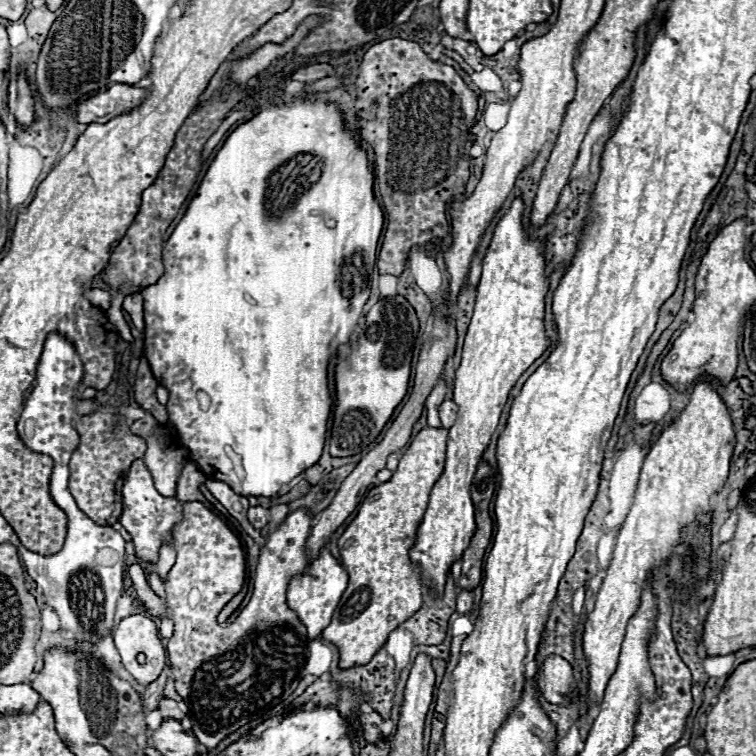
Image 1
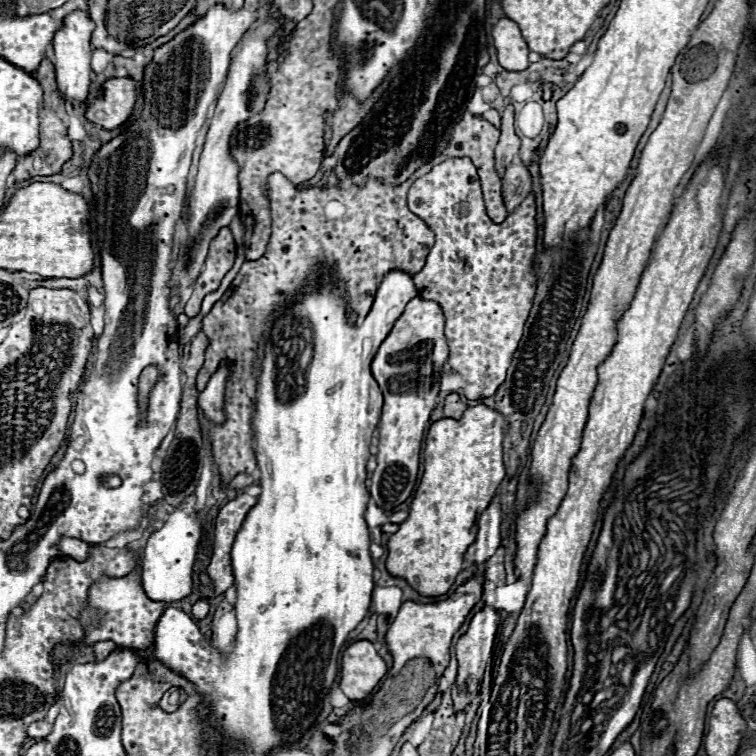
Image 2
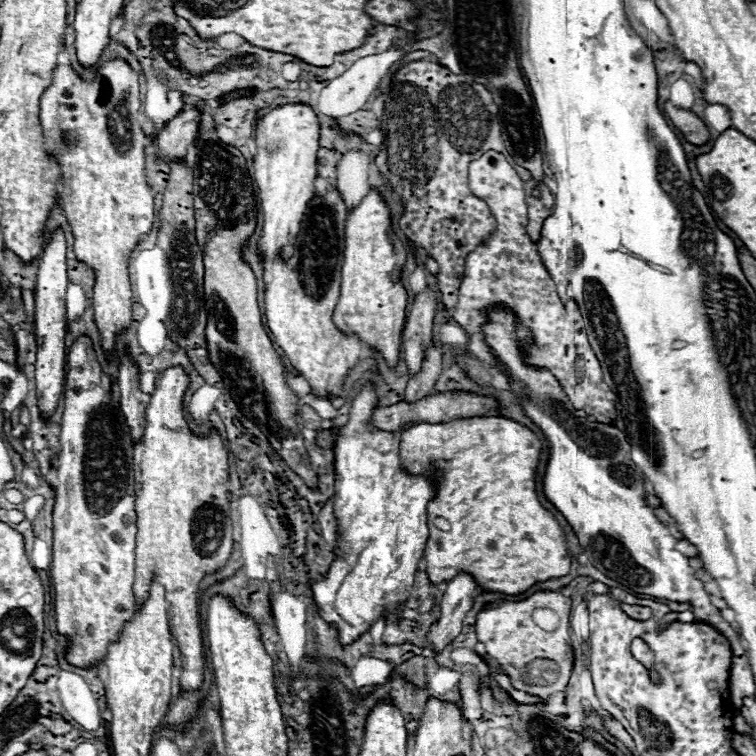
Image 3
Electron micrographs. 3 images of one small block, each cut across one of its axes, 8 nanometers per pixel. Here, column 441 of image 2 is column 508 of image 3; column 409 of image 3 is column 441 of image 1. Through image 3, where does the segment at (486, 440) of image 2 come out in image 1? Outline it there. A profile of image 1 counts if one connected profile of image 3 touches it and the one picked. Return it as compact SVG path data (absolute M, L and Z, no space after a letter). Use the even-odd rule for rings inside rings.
M422 428L400 458L392 478L366 492L356 518L338 538L342 566L348 568L348 588L320 636L338 648L338 668L342 670L370 662L388 634L422 606L420 570L410 562L408 550L428 506L430 490L444 470L446 438L448 430L444 428Z

